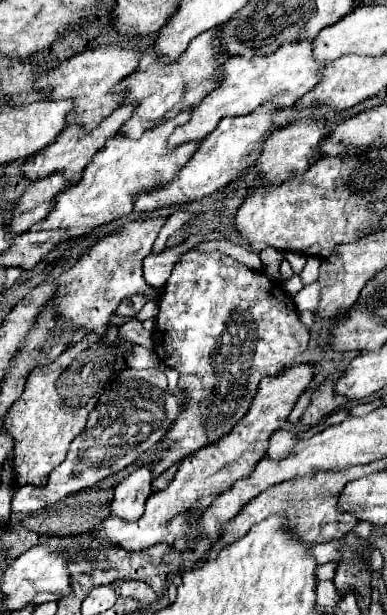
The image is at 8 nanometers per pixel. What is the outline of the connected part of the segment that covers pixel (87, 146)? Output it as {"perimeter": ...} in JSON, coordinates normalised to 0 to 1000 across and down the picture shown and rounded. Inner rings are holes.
{"perimeter":[[[313,172],[302,176],[287,189],[276,189],[245,211],[235,211],[230,218],[214,218],[214,208],[209,205],[173,205],[147,224],[137,234],[127,234],[121,241],[111,241],[111,247],[96,247],[90,254],[70,257],[59,273],[54,273],[54,283],[70,289],[70,293],[101,293],[101,289],[116,289],[116,286],[132,286],[142,280],[163,283],[173,302],[189,302],[194,296],[204,296],[225,263],[266,241],[266,231],[276,231],[276,224],[287,224],[287,218],[302,218],[313,202],[339,189],[339,172]]]}

